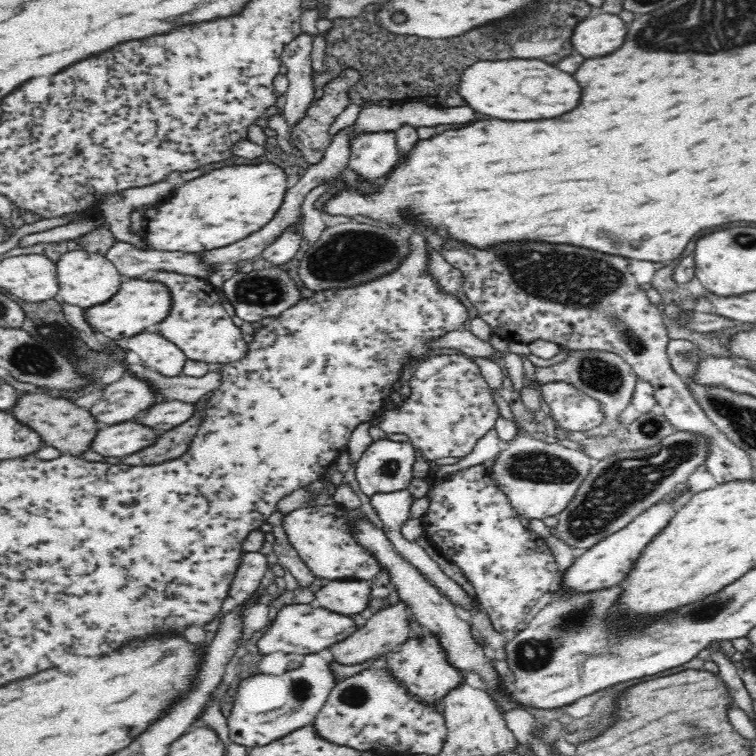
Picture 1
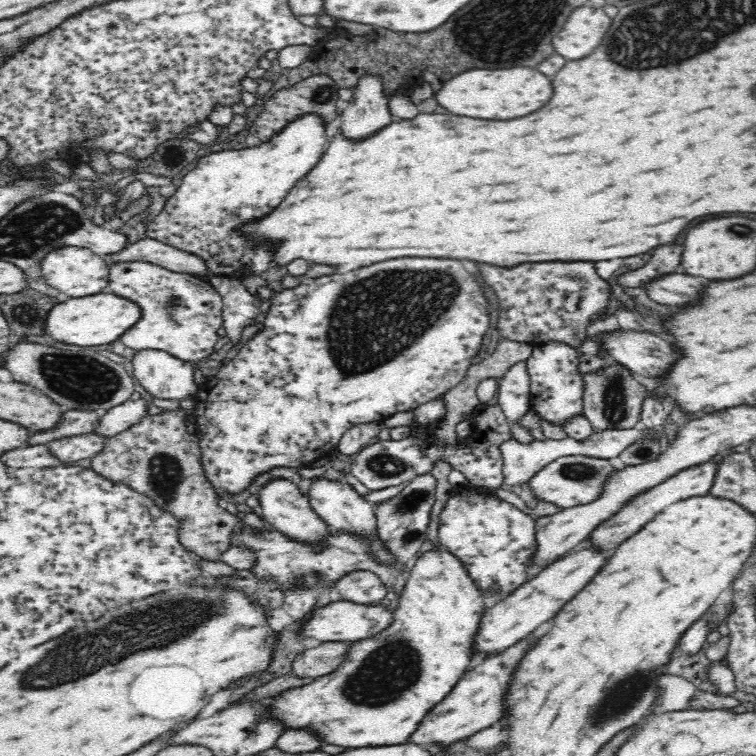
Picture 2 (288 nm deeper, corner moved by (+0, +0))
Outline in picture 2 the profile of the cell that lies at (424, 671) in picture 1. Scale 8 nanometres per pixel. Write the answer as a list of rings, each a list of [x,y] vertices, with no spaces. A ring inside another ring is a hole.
[[[434,548],[414,560],[404,582],[406,588],[400,596],[400,606],[394,612],[394,622],[386,630],[374,638],[354,642],[342,666],[330,676],[286,690],[274,698],[276,718],[288,722],[288,730],[310,726],[326,740],[326,744],[342,746],[346,750],[400,746],[416,734],[426,716],[430,716],[444,700],[452,698],[452,690],[460,684],[464,674],[468,674],[466,670],[478,654],[476,640],[490,602],[482,598],[462,562],[458,562],[446,548]]]

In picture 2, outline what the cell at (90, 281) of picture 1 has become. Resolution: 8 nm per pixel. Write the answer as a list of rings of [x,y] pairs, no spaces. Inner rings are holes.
[[[60,248],[50,252],[42,262],[42,274],[54,290],[60,290],[70,298],[90,298],[110,286],[110,266],[102,256],[84,248]]]

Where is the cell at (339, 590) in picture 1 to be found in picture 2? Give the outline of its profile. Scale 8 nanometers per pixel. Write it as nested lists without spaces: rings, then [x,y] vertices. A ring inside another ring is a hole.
[[[356,570],[344,574],[342,578],[336,580],[336,590],[340,592],[344,602],[364,606],[378,606],[388,594],[382,578],[370,570]]]

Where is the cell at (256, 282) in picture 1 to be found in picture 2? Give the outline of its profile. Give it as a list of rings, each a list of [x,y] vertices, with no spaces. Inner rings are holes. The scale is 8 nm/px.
[[[216,272],[208,278],[208,282],[224,300],[224,330],[228,332],[228,338],[238,344],[242,330],[254,324],[254,318],[268,310],[268,304],[260,296],[250,294],[238,276],[220,276]]]

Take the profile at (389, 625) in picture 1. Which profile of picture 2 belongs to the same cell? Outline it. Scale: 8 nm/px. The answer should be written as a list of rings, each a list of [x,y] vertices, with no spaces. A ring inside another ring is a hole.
[[[324,642],[324,644],[314,644],[308,646],[302,654],[296,656],[292,664],[292,672],[296,678],[312,682],[322,676],[330,676],[336,672],[346,656],[352,650],[352,642]]]

